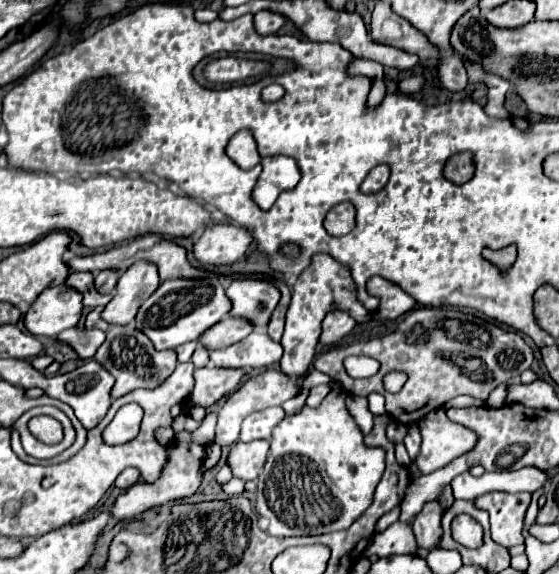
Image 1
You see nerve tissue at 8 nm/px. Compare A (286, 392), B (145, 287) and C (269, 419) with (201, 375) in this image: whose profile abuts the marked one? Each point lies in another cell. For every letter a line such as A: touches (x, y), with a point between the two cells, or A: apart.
A: touches (231, 392)
B: apart
C: apart

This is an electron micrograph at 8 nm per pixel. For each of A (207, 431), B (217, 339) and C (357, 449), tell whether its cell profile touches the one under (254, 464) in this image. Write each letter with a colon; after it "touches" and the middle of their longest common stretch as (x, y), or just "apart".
A: apart
B: apart
C: touches (265, 460)

